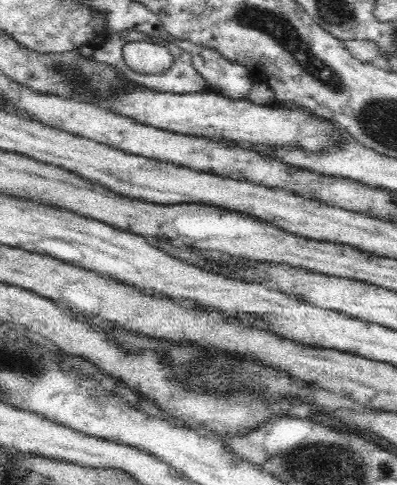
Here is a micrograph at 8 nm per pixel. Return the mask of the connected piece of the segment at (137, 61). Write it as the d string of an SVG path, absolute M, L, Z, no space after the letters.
M129 42L123 47L124 61L135 72L149 75L164 73L171 68L174 56L170 49L152 42Z

